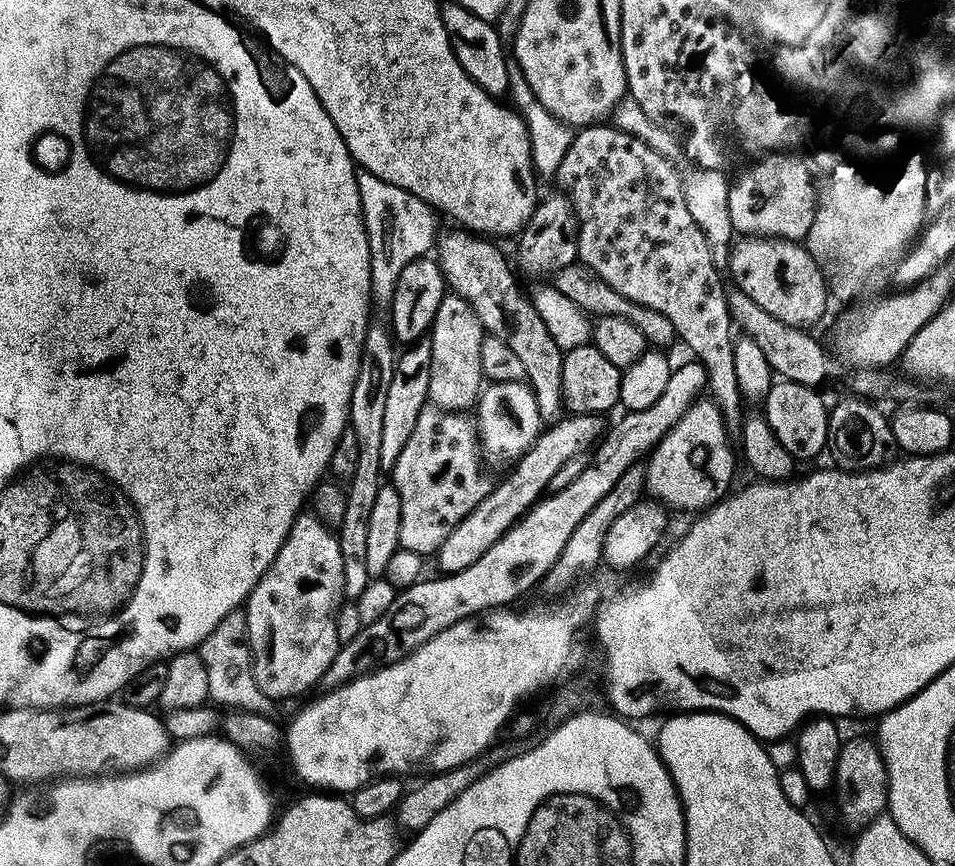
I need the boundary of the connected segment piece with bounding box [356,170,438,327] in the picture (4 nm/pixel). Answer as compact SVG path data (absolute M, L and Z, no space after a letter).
M363 170L357 171L356 185L361 215L364 218L364 228L367 230L368 245L371 250L372 298L370 302L375 308L375 323L379 327L387 327L391 323L394 286L397 285L398 274L410 262L425 257L433 249L438 235L438 227L436 228L438 218L432 206L424 200L374 174Z

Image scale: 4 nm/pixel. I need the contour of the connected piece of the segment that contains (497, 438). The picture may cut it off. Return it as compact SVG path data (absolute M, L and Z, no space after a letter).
M523 381L494 382L480 393L476 403L477 437L485 463L492 466L509 465L525 455L542 431L535 392Z

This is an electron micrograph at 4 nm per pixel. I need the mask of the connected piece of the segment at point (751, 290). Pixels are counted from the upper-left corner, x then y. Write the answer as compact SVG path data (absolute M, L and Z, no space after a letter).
M762 236L737 239L728 253L726 272L729 272L729 274L732 275L732 280L736 283L733 285L735 285L739 291L746 293L746 295L748 295L758 306L762 306L762 310L766 310L766 314L778 318L778 322L786 322L786 326L794 326L795 328L802 328L805 330L815 329L815 324L823 318L824 311L828 308L828 300L830 301L830 288L826 283L826 276L822 271L822 265L819 260L813 258L803 243L794 240L764 239Z

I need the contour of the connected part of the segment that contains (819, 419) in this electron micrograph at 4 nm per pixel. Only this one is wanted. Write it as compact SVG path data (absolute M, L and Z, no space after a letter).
M777 379L762 401L762 415L778 442L797 461L812 460L828 446L829 405L824 405L821 393L793 380Z

